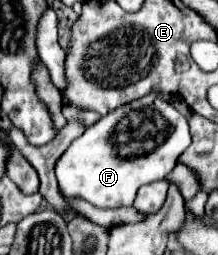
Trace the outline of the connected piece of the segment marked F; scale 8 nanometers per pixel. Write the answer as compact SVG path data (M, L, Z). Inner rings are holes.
M145 96L141 100L135 100L133 104L127 104L125 108L117 108L117 112L109 112L103 116L97 124L89 126L83 136L73 140L73 144L67 148L67 152L57 160L55 172L59 180L59 190L65 196L79 196L87 202L91 202L97 208L119 208L119 206L131 206L135 200L137 190L143 184L151 184L157 180L163 180L177 164L179 156L189 148L191 134L189 124L183 114L179 114L169 102L161 100L159 96ZM133 108L153 108L157 110L167 122L169 122L169 136L165 138L165 144L159 144L153 148L153 152L147 152L143 156L135 158L123 158L117 152L117 142L113 140L113 134L117 130L117 124L121 118L127 116Z

